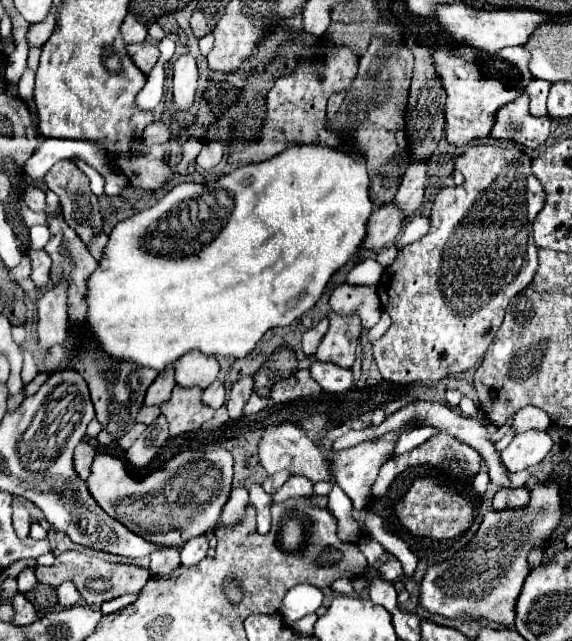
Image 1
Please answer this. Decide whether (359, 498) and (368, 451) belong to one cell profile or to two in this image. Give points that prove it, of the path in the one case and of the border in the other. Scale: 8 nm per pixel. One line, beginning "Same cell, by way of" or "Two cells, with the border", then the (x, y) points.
Same cell, by way of (358, 497)

